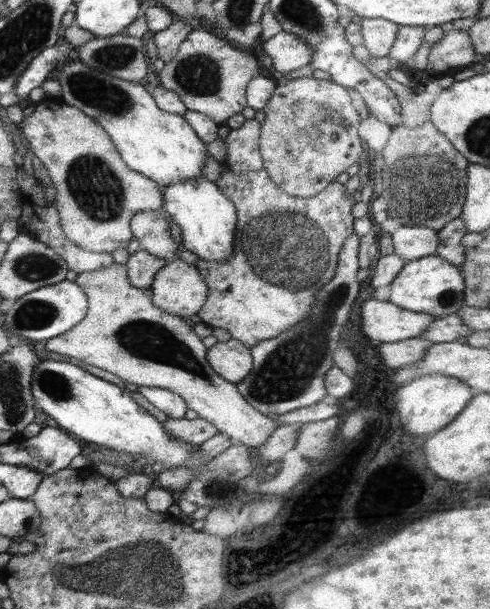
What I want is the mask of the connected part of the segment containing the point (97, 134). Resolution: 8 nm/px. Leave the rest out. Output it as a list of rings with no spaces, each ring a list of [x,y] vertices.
[[[49,97],[34,104],[34,108],[29,115],[23,117],[18,128],[29,145],[29,151],[41,161],[55,188],[56,196],[51,205],[58,209],[62,232],[83,251],[111,253],[117,247],[126,249],[132,236],[131,216],[139,210],[161,209],[162,188],[140,173],[131,171],[113,147],[105,130],[81,111]]]

